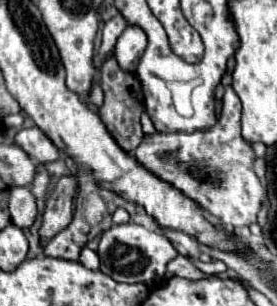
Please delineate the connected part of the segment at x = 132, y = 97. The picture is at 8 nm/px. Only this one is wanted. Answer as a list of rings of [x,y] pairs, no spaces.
[[[111,58],[109,62],[103,64],[103,72],[101,72],[101,88],[105,92],[105,102],[101,106],[101,120],[107,124],[109,132],[113,134],[113,138],[117,140],[117,144],[125,150],[125,152],[133,152],[141,138],[143,138],[143,130],[139,124],[139,116],[143,114],[143,96],[141,96],[141,82],[135,78],[135,74],[127,74],[119,68],[119,64],[115,62],[115,58]]]

